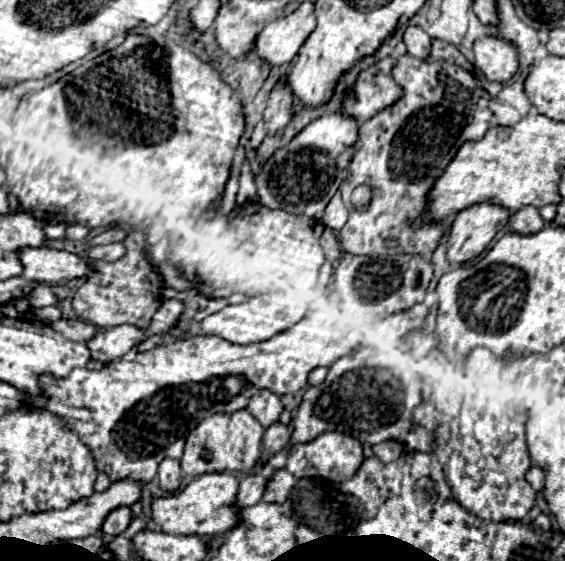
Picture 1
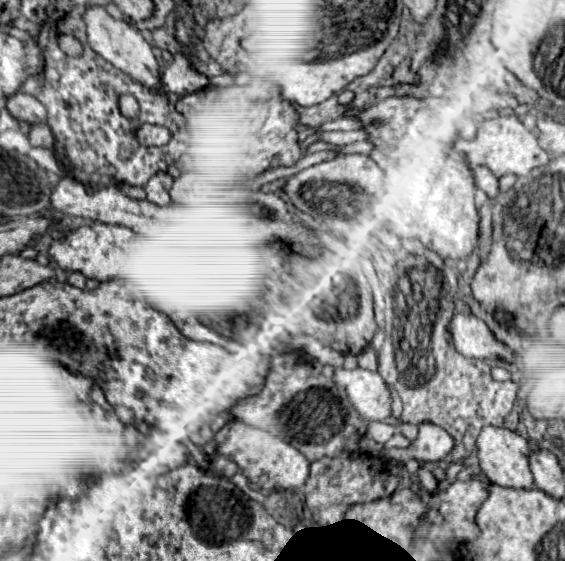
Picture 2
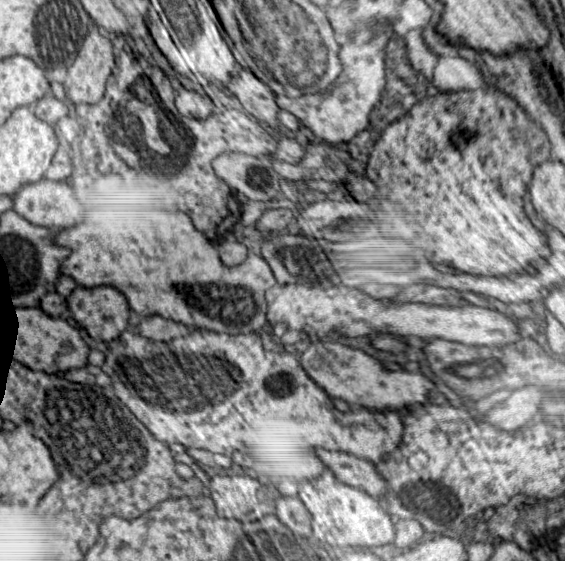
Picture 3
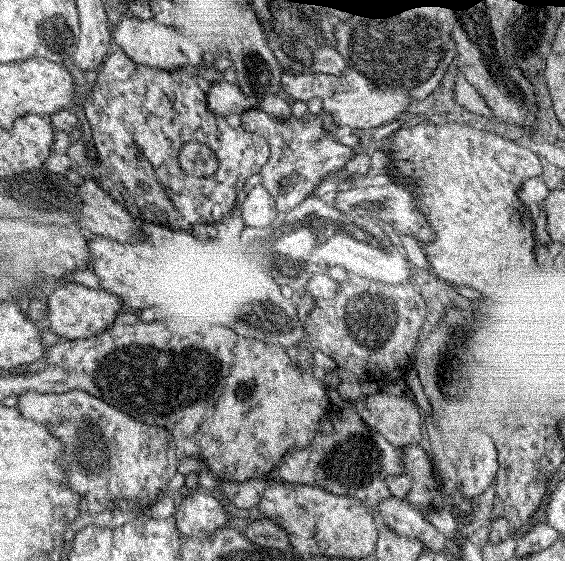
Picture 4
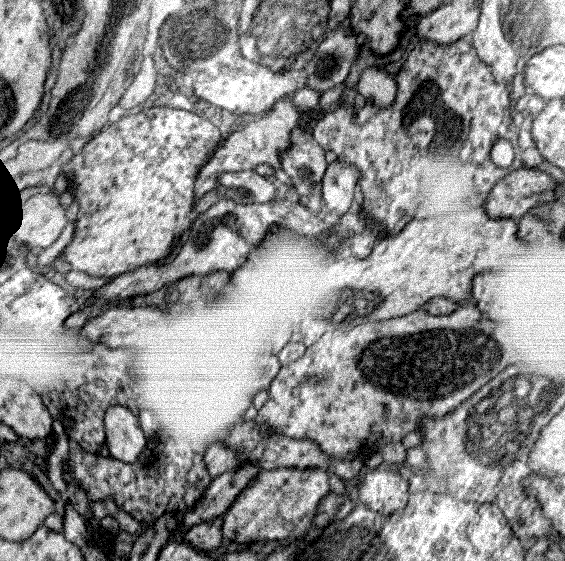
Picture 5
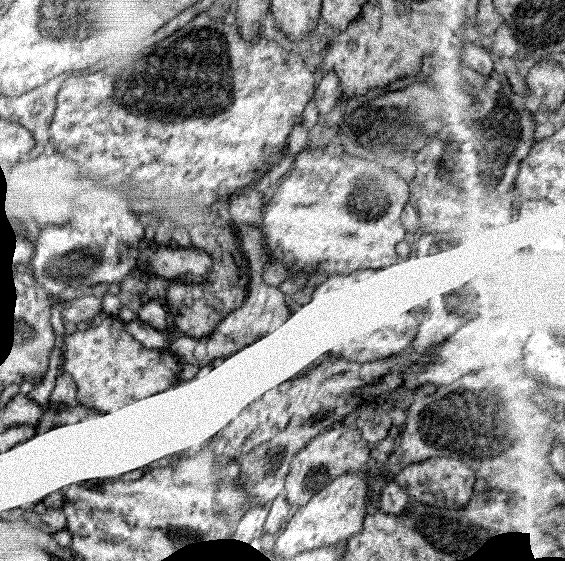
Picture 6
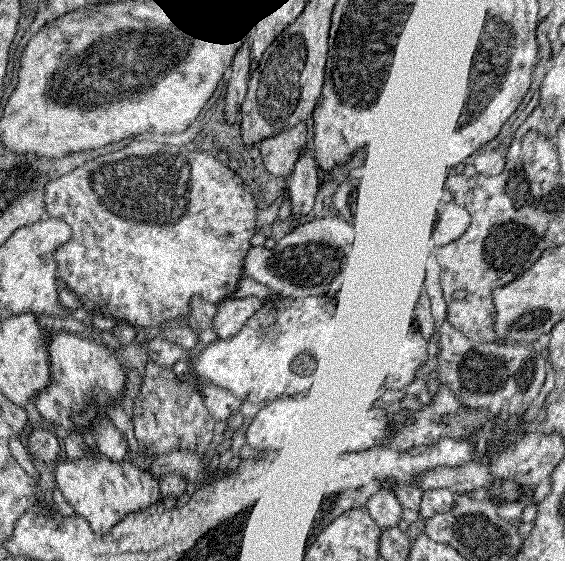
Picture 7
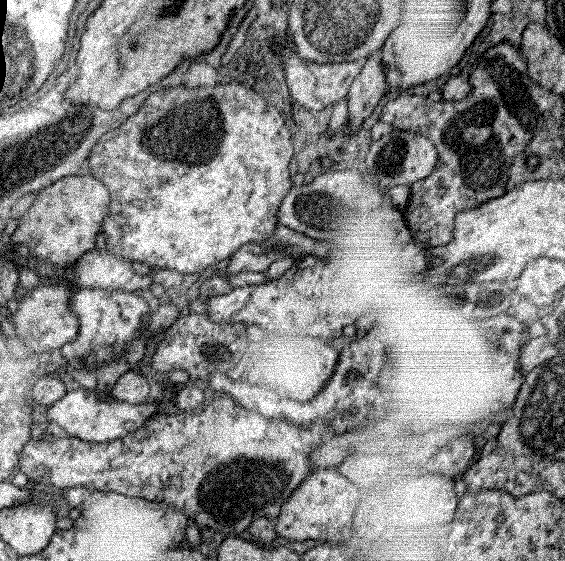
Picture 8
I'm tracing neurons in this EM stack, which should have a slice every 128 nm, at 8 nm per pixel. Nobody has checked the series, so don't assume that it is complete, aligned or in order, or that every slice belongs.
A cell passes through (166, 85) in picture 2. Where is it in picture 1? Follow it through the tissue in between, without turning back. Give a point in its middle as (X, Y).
(417, 42)

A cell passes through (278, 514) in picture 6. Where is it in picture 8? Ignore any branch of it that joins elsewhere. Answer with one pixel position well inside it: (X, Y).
(263, 531)

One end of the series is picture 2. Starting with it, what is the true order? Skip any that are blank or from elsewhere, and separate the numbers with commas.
2, 4, 5, 3, 8, 7, 1, 6

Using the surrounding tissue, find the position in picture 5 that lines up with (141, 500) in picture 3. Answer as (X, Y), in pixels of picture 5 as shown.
(470, 492)

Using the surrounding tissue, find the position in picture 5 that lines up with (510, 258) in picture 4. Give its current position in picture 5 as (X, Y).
(91, 244)

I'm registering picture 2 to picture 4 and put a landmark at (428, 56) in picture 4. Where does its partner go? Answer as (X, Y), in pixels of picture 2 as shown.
(365, 16)

